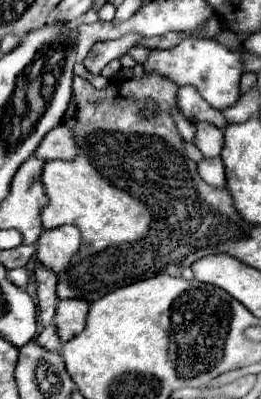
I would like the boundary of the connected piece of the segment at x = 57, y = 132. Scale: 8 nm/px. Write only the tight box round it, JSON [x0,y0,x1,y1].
[34,125,78,159]

